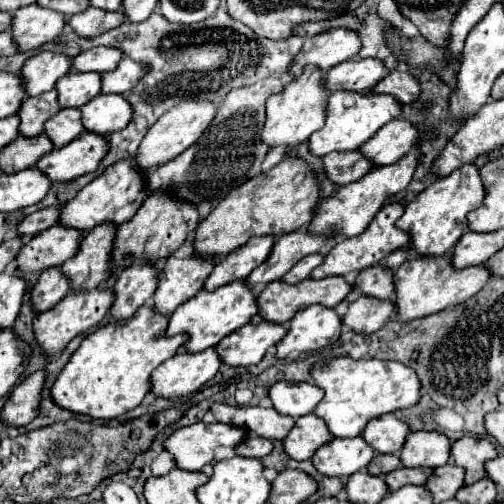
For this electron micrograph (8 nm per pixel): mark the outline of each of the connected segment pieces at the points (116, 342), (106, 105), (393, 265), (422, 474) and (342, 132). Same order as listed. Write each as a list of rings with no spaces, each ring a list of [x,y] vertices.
[[[152,305],[140,307],[132,319],[124,319],[124,323],[108,323],[104,327],[98,327],[94,333],[90,333],[82,345],[74,351],[62,373],[58,375],[54,387],[52,387],[52,399],[64,407],[70,409],[72,413],[82,413],[92,419],[116,419],[124,415],[126,411],[138,407],[148,393],[148,375],[164,361],[170,359],[172,355],[178,353],[178,349],[188,341],[186,333],[168,337],[166,335],[168,327],[168,317],[162,313],[156,313]]]
[[[96,95],[84,107],[80,107],[84,129],[98,135],[120,131],[130,123],[132,109],[122,95]]]
[[[394,251],[392,255],[386,257],[386,267],[390,267],[390,269],[396,271],[408,257],[410,257],[410,251]]]
[[[398,467],[396,471],[388,473],[384,477],[384,481],[386,481],[386,485],[388,485],[390,491],[396,491],[396,489],[400,489],[404,485],[424,485],[430,473],[432,473],[432,469],[424,469],[424,467],[422,469]]]
[[[334,91],[328,101],[328,115],[326,125],[310,135],[310,151],[324,157],[332,151],[348,151],[358,149],[364,145],[384,123],[390,123],[392,119],[398,119],[402,113],[402,105],[396,97],[374,93],[374,91]]]

